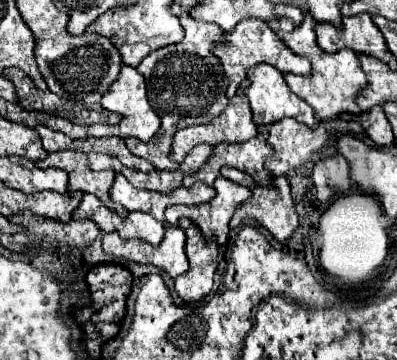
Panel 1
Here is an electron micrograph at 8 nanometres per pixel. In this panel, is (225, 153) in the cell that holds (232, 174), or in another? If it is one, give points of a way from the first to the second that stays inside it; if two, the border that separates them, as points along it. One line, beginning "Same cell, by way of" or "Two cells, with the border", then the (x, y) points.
Two cells, with the border (221, 177), (221, 169), (224, 166), (247, 172), (252, 176), (254, 182), (262, 186), (271, 186), (273, 177)

